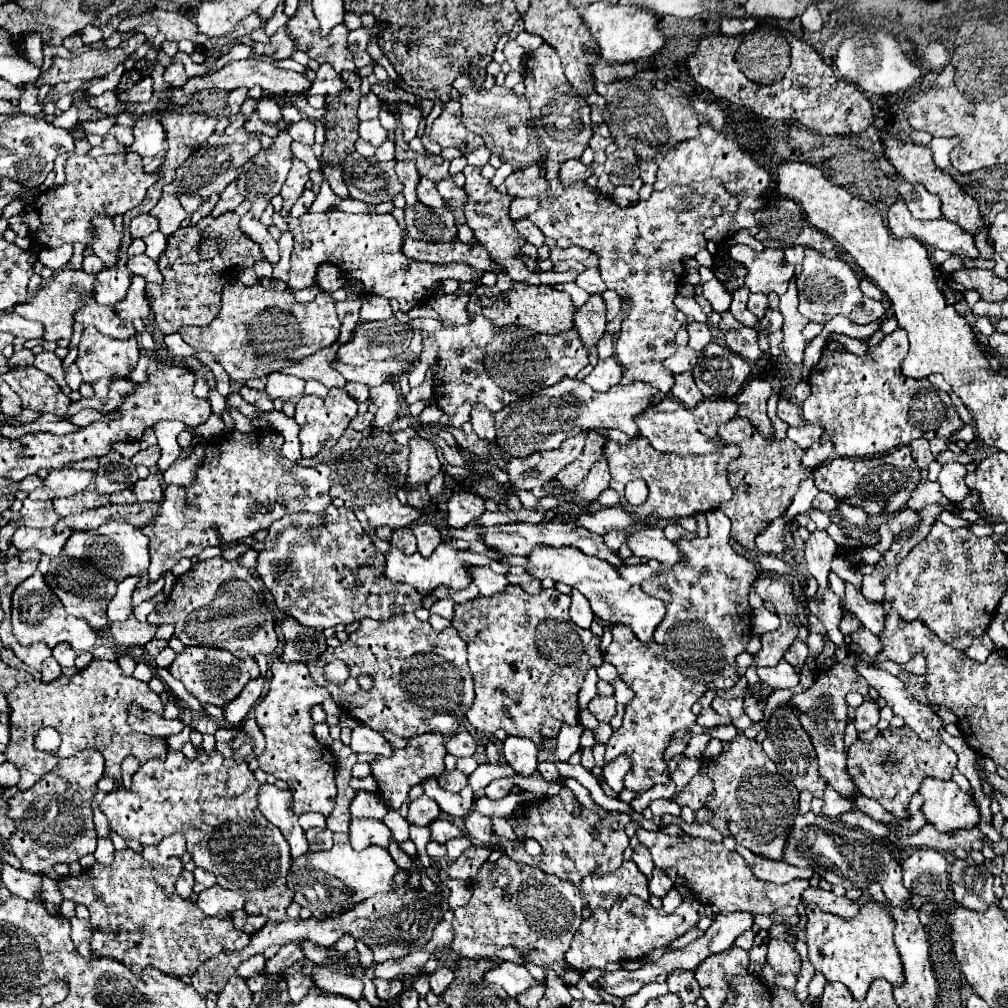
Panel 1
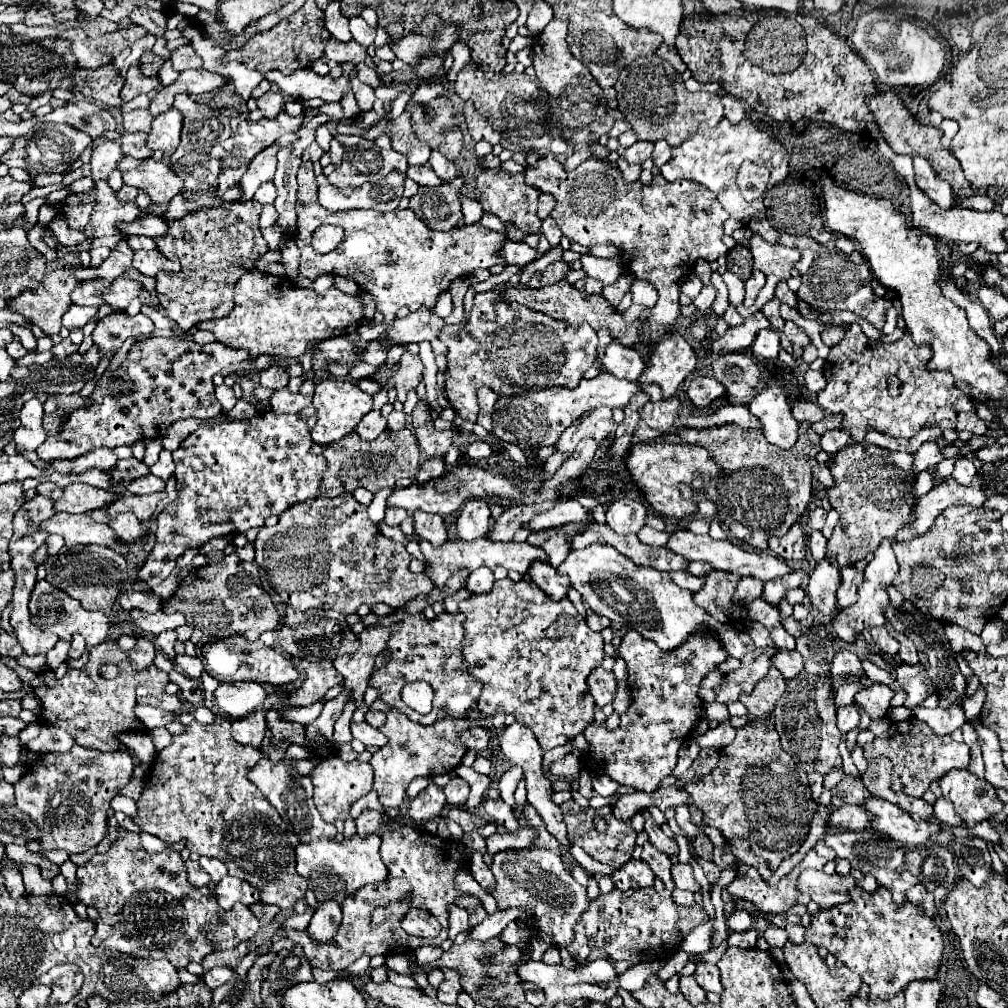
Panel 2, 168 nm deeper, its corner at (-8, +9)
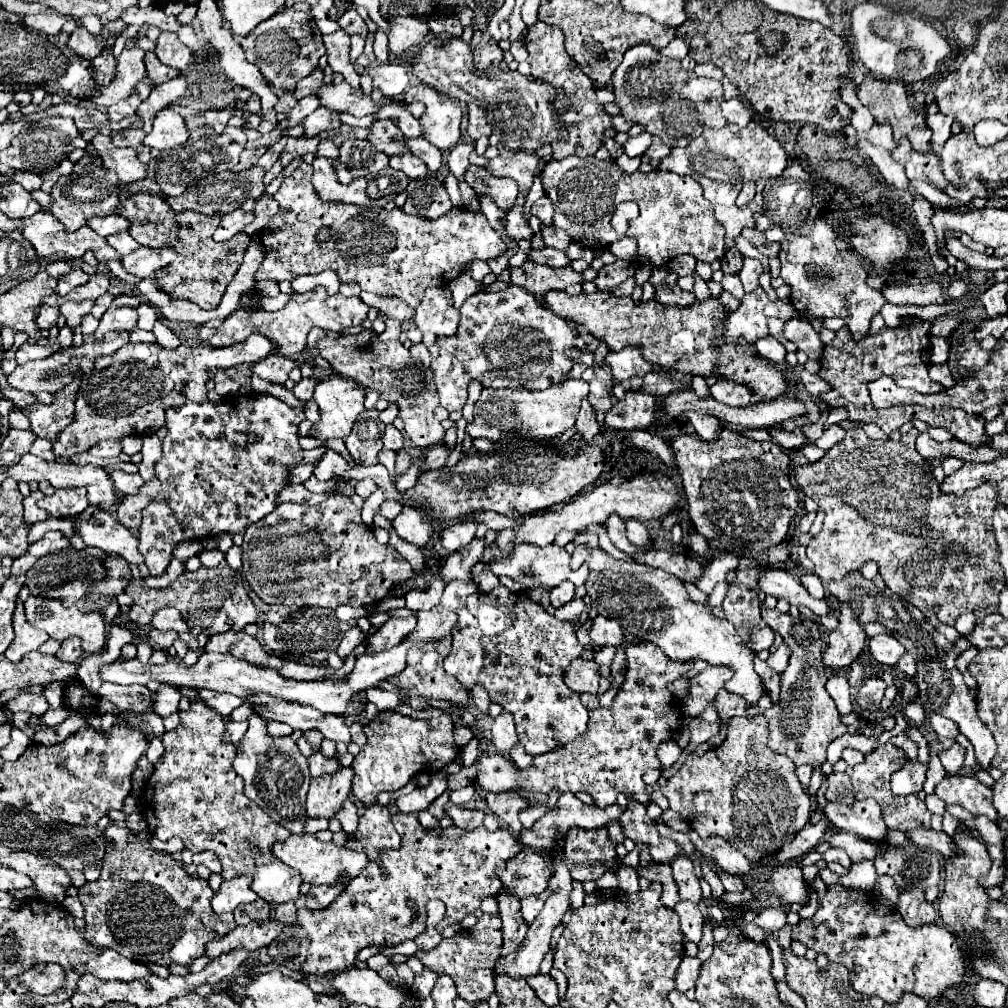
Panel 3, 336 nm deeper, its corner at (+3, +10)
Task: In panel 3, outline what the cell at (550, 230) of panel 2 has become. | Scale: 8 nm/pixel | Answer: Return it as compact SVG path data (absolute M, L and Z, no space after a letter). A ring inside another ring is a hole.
M542 224L542 226L540 226L540 234L542 234L542 240L544 240L546 246L558 248L558 250L566 250L568 244L572 242L564 230L558 230L558 228L554 228L554 226L544 226L544 224Z

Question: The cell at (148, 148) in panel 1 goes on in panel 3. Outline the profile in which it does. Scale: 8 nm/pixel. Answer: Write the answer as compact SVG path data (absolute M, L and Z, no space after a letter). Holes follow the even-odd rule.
M164 108L156 114L152 132L144 138L144 146L156 148L156 150L168 150L184 144L186 140L188 140L188 130L182 116L172 112L170 108Z

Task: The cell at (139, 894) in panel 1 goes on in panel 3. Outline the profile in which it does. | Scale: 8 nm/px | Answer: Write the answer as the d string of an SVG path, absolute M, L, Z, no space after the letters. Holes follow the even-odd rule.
M106 826L106 852L102 860L102 872L96 882L86 882L80 888L80 902L84 906L86 934L84 938L100 948L112 948L118 954L134 962L152 962L160 966L182 964L190 966L204 954L204 946L216 938L222 938L234 930L234 914L214 914L210 908L212 888L206 880L192 878L182 870L182 862L176 862L168 852L152 850L146 840L140 840L124 826Z

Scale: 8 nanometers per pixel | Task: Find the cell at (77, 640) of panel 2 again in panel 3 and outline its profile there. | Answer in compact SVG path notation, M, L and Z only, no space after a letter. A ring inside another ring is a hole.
M66 638L66 640L62 642L62 646L60 646L60 650L56 652L56 656L58 656L60 660L64 660L64 662L74 662L74 664L78 664L78 662L82 660L82 656L84 656L84 650L82 650L82 646L80 646L80 638Z

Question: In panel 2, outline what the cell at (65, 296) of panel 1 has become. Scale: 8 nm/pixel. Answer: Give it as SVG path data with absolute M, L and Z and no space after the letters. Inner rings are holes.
M61 267L45 275L35 291L27 289L11 299L7 307L37 325L45 335L57 335L61 317L69 309L69 295L77 285L79 281L69 275L69 269Z

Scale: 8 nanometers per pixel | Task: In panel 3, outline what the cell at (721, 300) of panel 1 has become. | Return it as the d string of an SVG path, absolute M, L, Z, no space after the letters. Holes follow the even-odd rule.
M724 276L722 278L722 288L726 292L730 292L738 300L742 300L742 296L744 296L744 290L742 290L742 284L740 284L740 278L738 276Z

